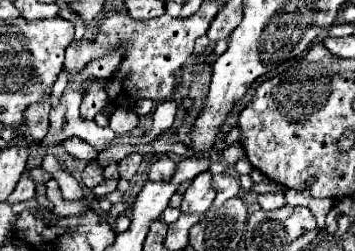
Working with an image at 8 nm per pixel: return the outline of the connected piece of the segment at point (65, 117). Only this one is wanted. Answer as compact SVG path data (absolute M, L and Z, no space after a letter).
M73 82L65 88L59 106L55 110L51 110L49 134L43 138L39 154L35 154L35 158L27 160L27 168L39 166L39 158L43 158L43 154L47 152L45 144L59 144L65 138L77 136L77 138L93 144L99 150L99 148L107 148L113 142L115 132L111 128L101 128L93 120L83 120L79 116L79 104L83 100L83 96L79 96L83 92L79 92L79 90L83 90L79 86L79 82Z

